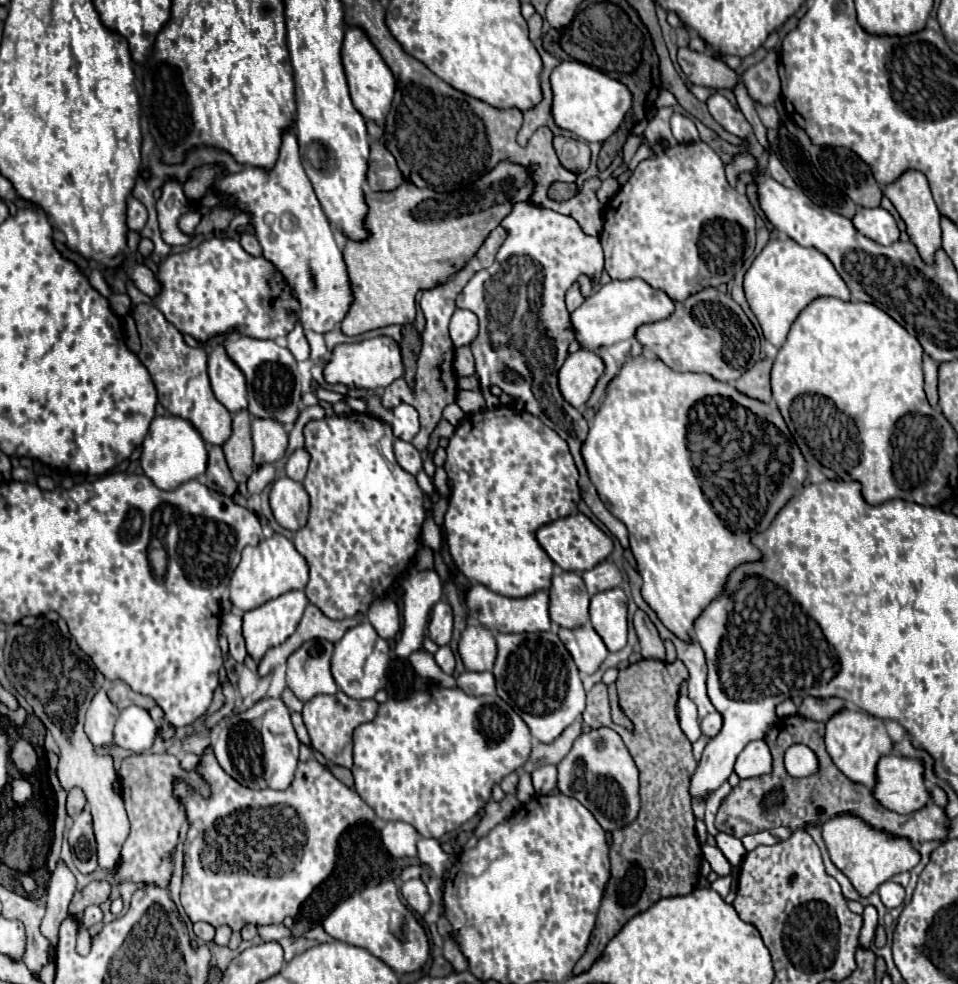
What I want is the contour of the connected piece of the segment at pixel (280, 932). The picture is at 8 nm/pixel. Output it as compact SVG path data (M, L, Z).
M279 924L279 926L257 926L257 934L263 942L273 942L279 938L289 938L291 930L285 928L283 924Z

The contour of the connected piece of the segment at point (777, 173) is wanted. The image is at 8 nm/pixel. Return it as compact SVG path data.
M771 154L771 160L769 160L769 166L767 166L767 172L769 172L777 182L781 182L785 188L795 188L793 178L789 176L789 172L785 170L785 166L779 162L779 158L777 158L775 154Z

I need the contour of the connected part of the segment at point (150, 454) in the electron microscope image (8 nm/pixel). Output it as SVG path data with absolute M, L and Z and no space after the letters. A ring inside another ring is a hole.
M157 416L153 418L151 428L143 440L141 468L157 488L175 490L177 486L181 486L181 482L187 482L205 474L205 468L207 468L205 442L187 420L177 416L161 416L161 418Z

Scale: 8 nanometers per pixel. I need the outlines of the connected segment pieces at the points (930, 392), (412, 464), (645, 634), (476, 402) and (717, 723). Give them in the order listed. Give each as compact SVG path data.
M929 354L923 356L923 372L925 372L925 394L931 402L931 406L937 406L937 376L939 376L939 364L929 358Z
M395 440L395 458L399 462L399 466L403 470L407 470L409 474L417 474L421 468L423 468L423 460L421 460L421 454L419 450L409 444L409 442L403 442L403 440Z
M637 610L633 616L633 626L639 638L639 646L641 646L641 656L643 658L657 658L657 660L665 660L665 646L663 640L659 638L655 626L651 624L651 620Z
M459 390L457 392L457 404L465 414L473 414L473 412L481 412L485 408L485 398L481 392Z
M711 712L701 720L701 730L703 734L707 734L709 738L717 736L721 732L721 714L719 712Z

